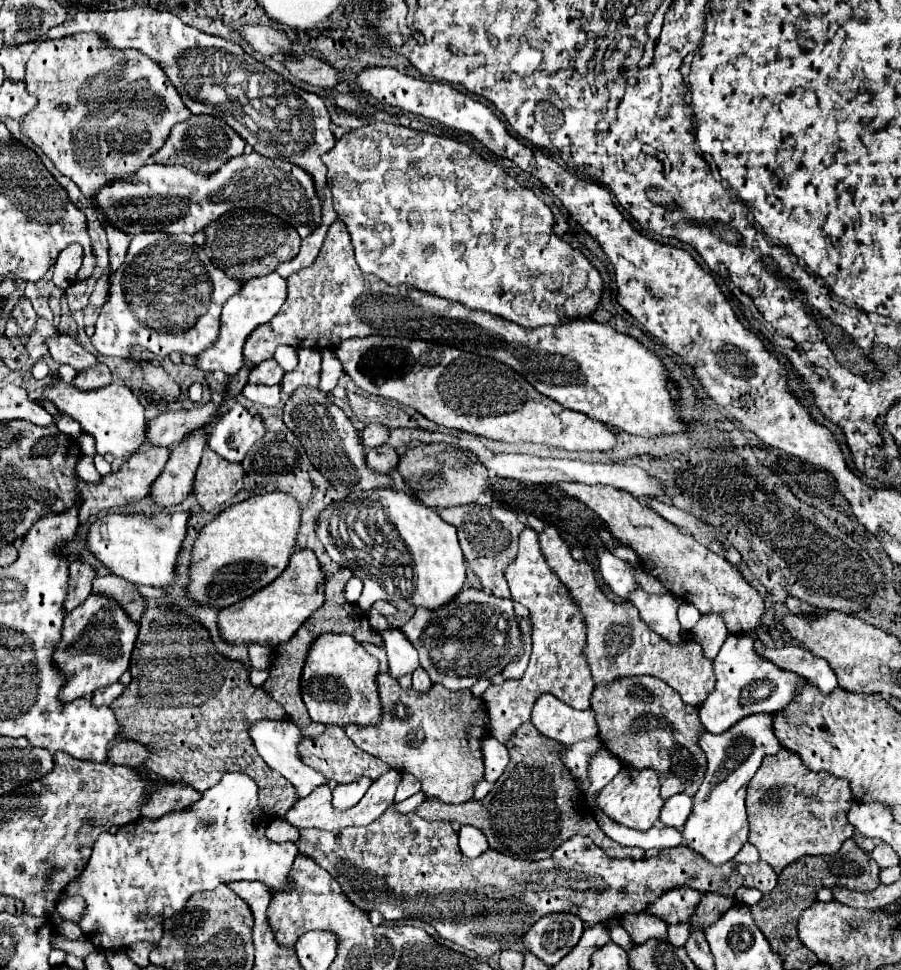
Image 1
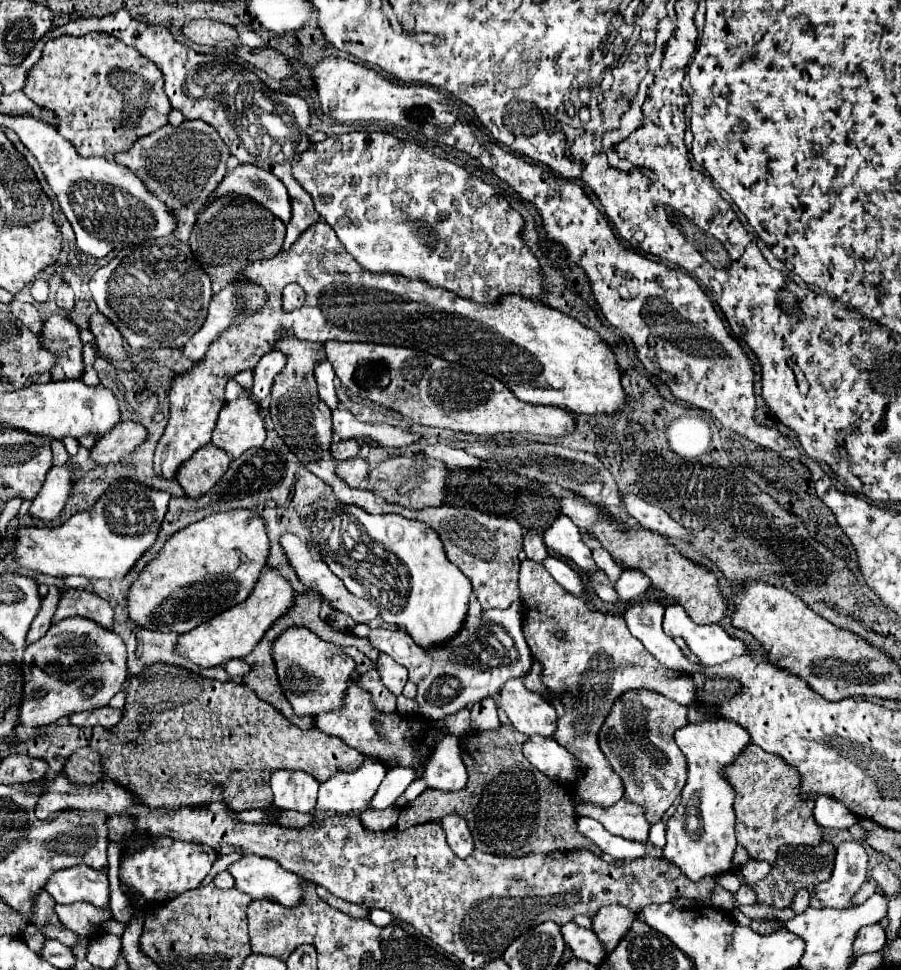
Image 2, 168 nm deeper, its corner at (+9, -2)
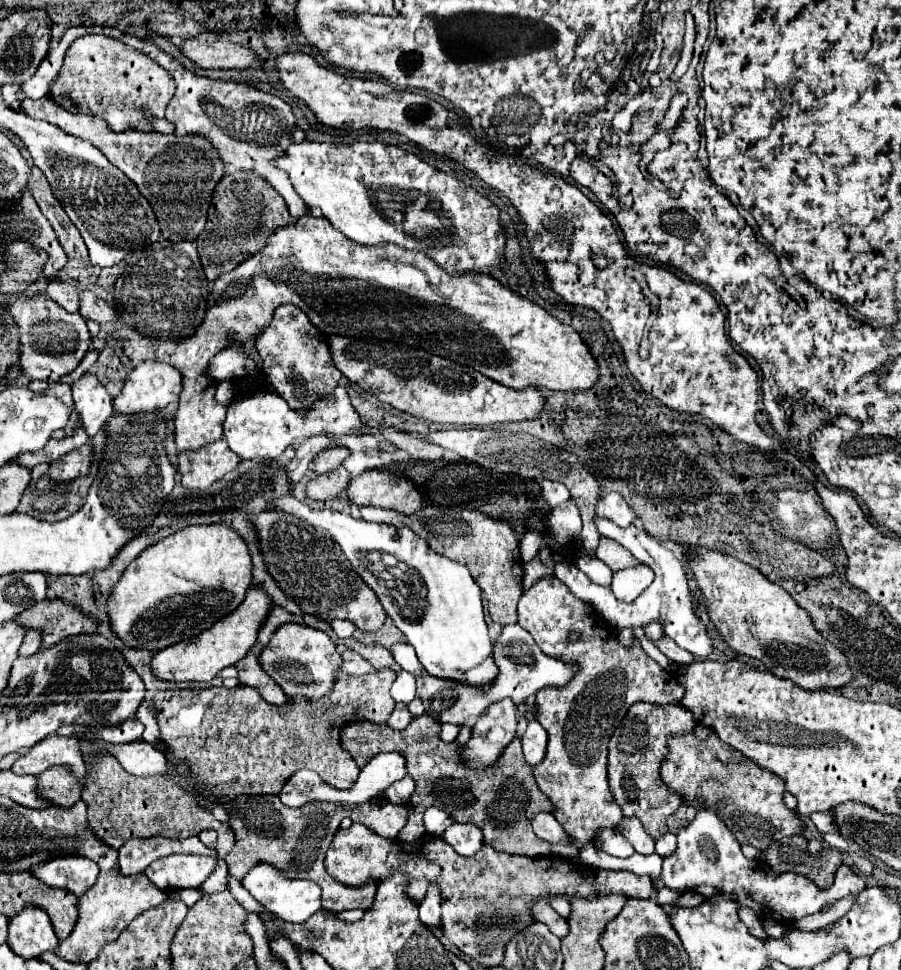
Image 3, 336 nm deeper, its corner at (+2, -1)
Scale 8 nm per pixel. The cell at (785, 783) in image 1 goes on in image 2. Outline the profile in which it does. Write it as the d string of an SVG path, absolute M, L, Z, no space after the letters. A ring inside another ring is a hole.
M750 744L746 752L734 760L726 768L726 776L730 784L736 790L736 800L734 800L734 810L736 810L736 838L738 844L744 846L754 860L766 860L768 864L774 866L774 858L778 856L780 846L818 846L824 836L822 836L822 826L814 820L814 796L802 796L800 788L800 776L794 766L788 766L780 756L766 754L766 750Z

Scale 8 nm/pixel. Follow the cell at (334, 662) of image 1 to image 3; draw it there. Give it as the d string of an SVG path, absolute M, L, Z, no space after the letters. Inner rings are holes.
M287 623L273 633L267 647L259 653L259 665L285 691L285 695L315 699L331 693L335 673L341 667L341 655L337 653L331 637L323 631L299 623Z

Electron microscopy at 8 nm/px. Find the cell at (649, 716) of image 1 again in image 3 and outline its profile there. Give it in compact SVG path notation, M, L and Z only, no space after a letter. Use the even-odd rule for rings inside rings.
M635 703L623 717L621 729L613 733L609 741L609 787L613 799L621 807L625 817L635 817L643 823L645 831L657 841L667 833L667 817L677 811L681 797L671 793L659 777L659 767L667 755L667 737L683 735L697 723L693 715L681 705L651 705Z

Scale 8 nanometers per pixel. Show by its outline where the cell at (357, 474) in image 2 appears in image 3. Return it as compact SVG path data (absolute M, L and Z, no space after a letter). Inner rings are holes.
M343 467L339 469L333 469L325 475L317 475L313 477L307 487L305 487L305 493L309 499L315 499L315 501L327 501L327 499L333 499L333 497L339 497L343 495L345 487L349 485L351 481L351 475L349 471L345 471Z

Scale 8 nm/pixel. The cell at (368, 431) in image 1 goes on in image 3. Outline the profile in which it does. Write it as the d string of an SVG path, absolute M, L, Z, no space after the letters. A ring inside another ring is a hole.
M331 447L331 449L325 449L321 451L319 455L313 457L313 471L315 473L327 473L327 471L333 471L337 469L345 457L349 455L349 451L341 449L341 447Z

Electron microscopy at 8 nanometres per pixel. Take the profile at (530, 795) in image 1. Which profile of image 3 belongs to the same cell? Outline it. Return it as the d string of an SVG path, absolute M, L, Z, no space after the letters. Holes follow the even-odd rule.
M427 713L415 717L405 731L393 731L389 725L375 725L369 721L349 723L341 729L341 747L357 761L359 767L377 753L399 751L407 759L407 775L415 779L415 791L407 801L409 821L399 833L399 839L413 843L423 837L423 813L429 807L439 807L453 817L457 823L473 823L483 831L483 843L507 855L527 855L545 857L549 855L549 843L541 841L533 829L531 819L545 811L551 813L551 803L535 785L531 765L525 763L521 753L521 741L513 739L505 747L499 761L487 771L473 771L459 761L459 751L455 743L443 743L437 737L437 721Z

